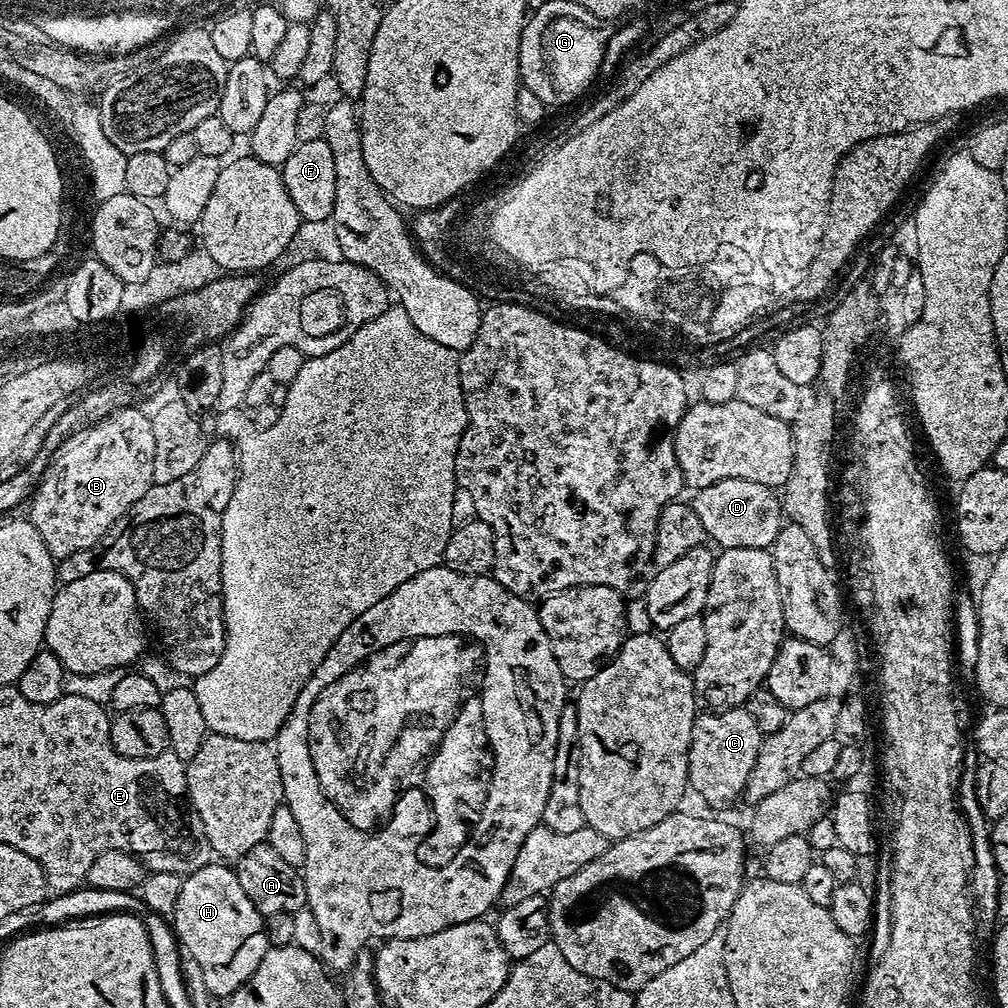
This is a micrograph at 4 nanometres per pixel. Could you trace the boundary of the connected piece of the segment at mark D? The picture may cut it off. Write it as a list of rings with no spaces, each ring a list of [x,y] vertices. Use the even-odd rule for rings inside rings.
[[[726,478],[699,489],[695,496],[692,508],[713,545],[720,544],[721,549],[771,549],[774,538],[778,538],[782,527],[782,500],[773,489],[758,482],[746,482],[746,478]]]

